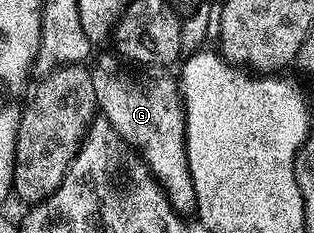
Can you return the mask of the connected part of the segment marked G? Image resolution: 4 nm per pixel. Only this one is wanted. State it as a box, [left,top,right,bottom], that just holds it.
[90,54,197,216]

